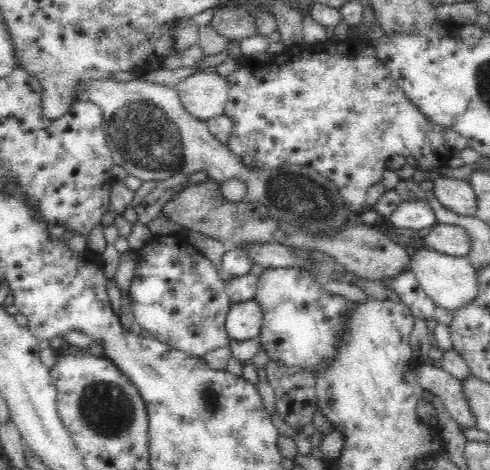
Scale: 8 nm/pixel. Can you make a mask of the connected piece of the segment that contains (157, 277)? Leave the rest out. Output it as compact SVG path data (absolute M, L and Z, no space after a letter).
M155 234L139 248L137 267L134 269L133 281L129 286L129 299L134 321L139 323L143 332L169 344L173 349L204 357L205 353L229 345L231 341L224 328L226 315L232 303L226 294L226 283L219 276L215 265L191 244L179 241L171 234Z

